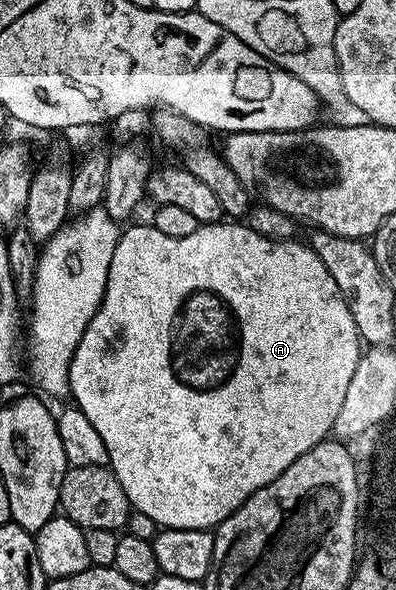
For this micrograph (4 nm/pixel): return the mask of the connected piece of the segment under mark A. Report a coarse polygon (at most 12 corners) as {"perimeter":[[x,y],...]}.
{"perimeter":[[120,232],[70,396],[134,512],[214,530],[334,430],[302,240]]}

